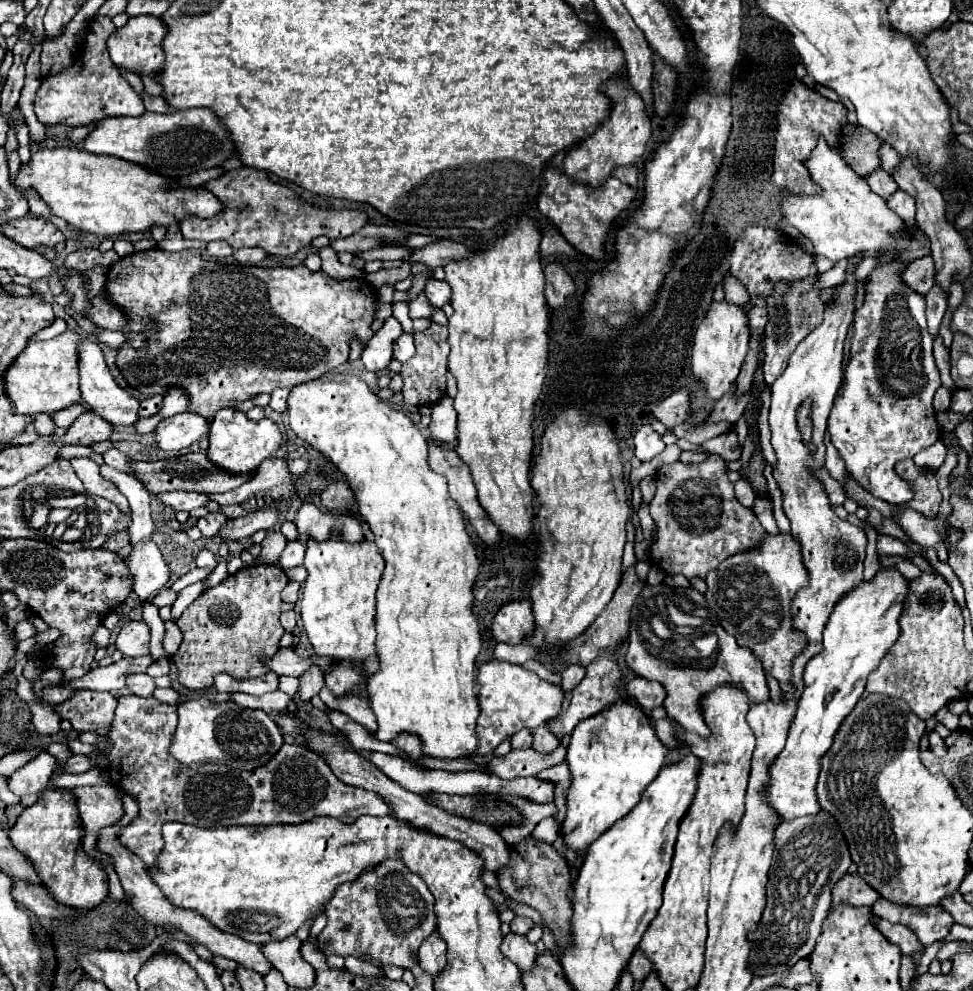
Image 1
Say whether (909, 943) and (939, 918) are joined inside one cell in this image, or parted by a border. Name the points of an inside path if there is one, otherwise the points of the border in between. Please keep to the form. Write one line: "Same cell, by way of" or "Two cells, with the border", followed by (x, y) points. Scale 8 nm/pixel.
Two cells, with the border (874, 916), (886, 919), (889, 923), (908, 927), (917, 935), (924, 948)

